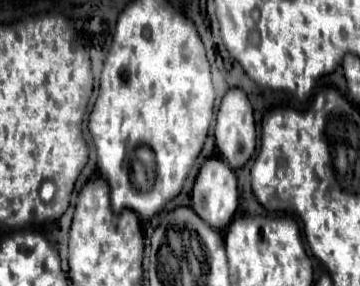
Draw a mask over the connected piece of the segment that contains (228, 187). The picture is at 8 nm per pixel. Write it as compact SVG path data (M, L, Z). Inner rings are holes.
M210 156L200 166L192 190L192 208L218 232L230 224L238 208L238 190L234 170L224 158Z

